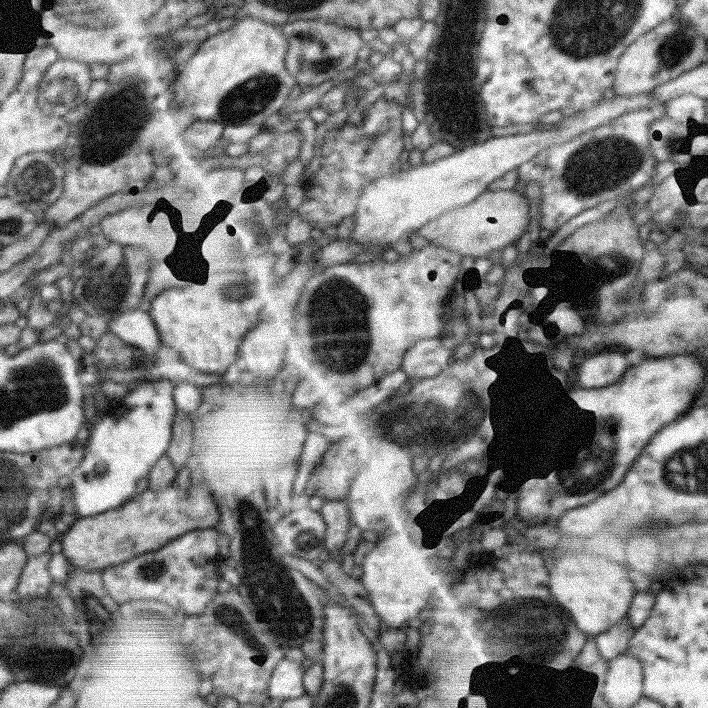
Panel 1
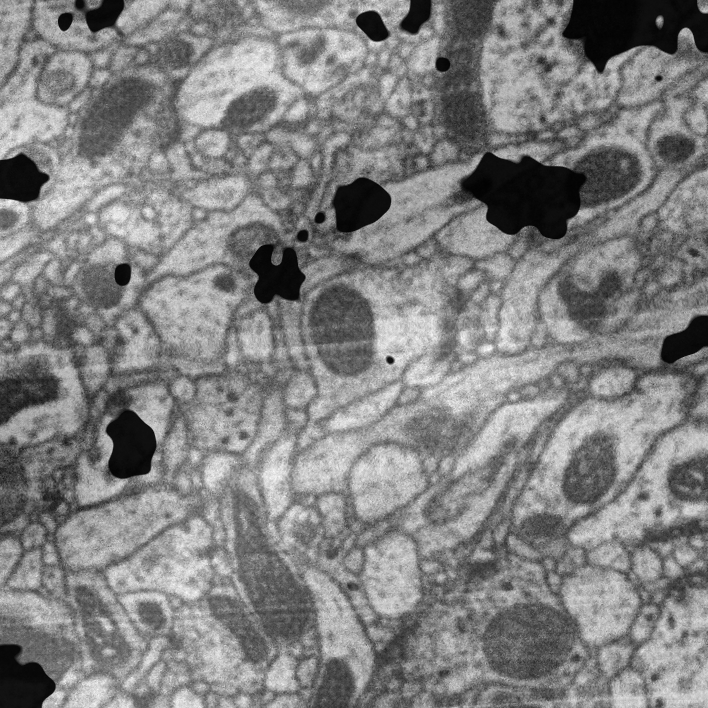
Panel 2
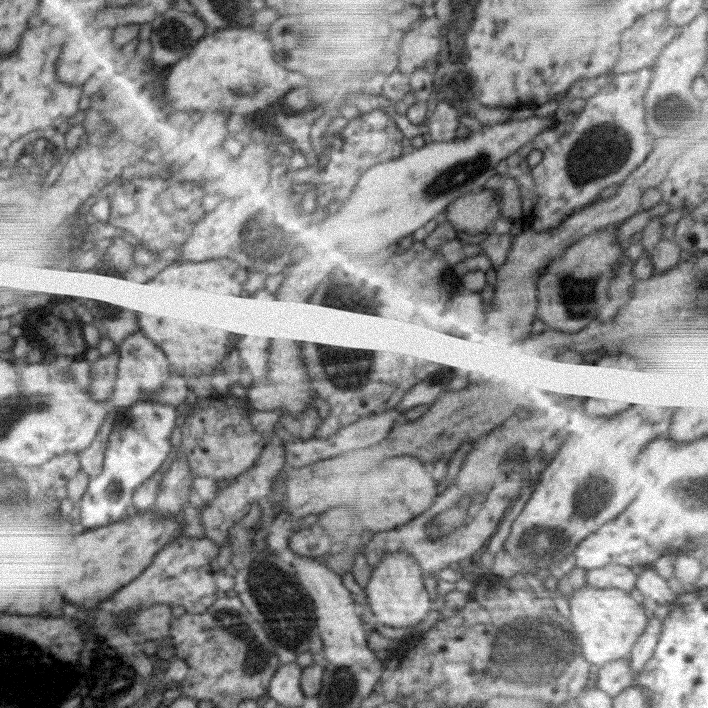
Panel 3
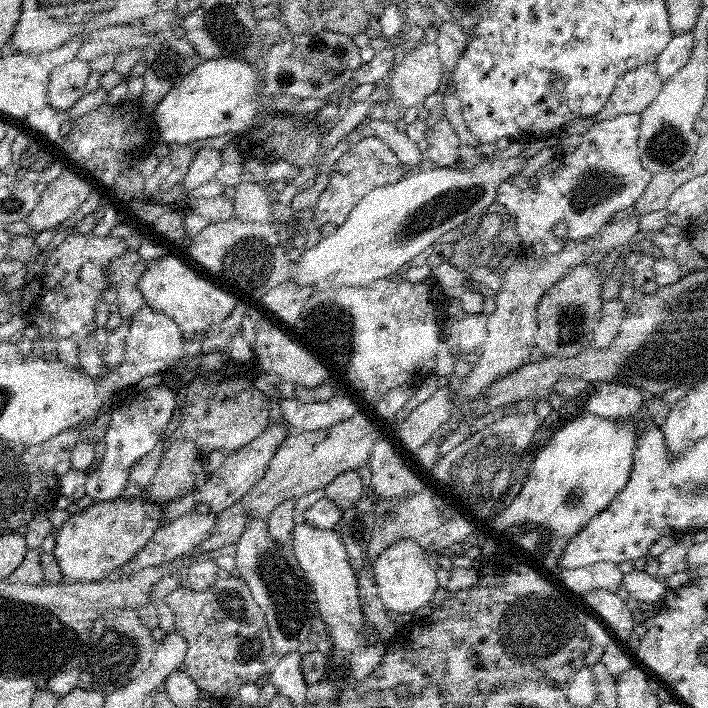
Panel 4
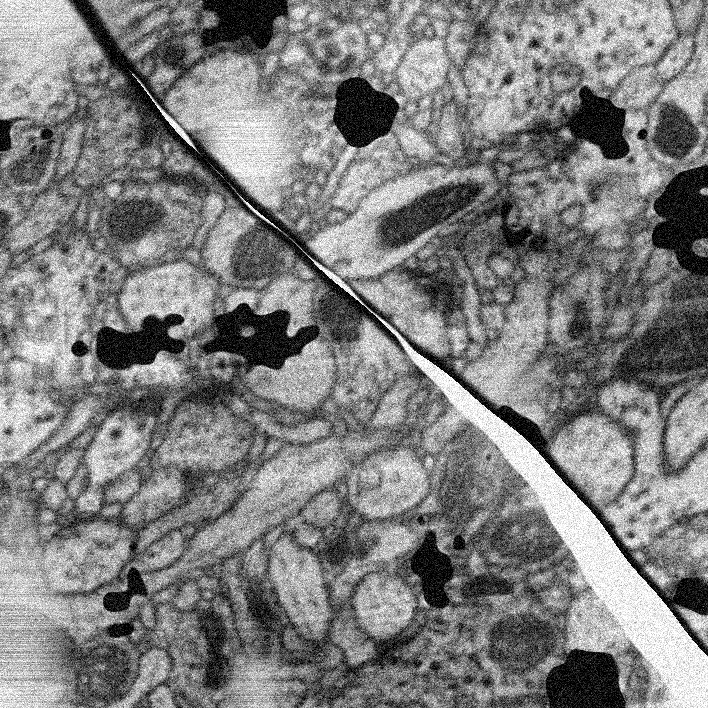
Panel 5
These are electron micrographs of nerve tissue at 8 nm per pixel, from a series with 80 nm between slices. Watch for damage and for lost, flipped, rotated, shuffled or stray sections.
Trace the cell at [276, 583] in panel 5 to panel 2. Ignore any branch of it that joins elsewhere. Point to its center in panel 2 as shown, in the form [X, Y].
[347, 664]

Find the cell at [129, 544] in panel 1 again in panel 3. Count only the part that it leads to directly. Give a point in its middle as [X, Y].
[101, 562]

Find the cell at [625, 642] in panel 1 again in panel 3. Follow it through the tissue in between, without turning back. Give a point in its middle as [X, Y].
[614, 679]

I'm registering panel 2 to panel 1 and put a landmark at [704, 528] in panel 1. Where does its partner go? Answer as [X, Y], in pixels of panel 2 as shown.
[707, 536]

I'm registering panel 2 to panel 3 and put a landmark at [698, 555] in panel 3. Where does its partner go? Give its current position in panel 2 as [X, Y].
[693, 539]

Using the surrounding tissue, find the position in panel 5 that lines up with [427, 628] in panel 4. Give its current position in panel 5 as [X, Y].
[411, 645]

